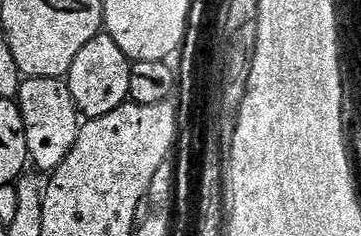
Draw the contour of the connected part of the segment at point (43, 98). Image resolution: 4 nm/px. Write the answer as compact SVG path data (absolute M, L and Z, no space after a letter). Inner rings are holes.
M27 77L18 86L16 104L26 128L29 160L33 168L35 165L43 169L43 174L49 175L64 163L78 138L80 114L70 94L70 86L57 77Z

